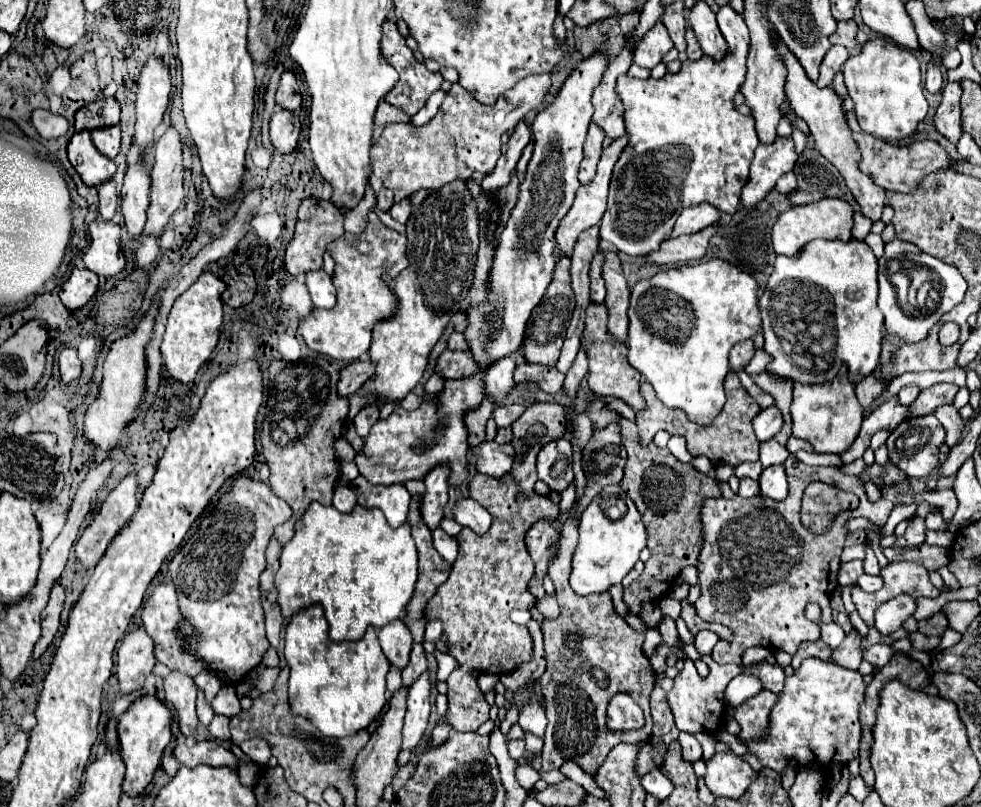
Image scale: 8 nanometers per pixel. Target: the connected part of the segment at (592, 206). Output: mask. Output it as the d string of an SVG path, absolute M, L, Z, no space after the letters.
M623 134L619 140L613 140L607 148L603 148L601 160L599 160L599 166L597 166L597 176L595 176L587 186L579 186L579 192L577 192L577 196L575 196L575 202L573 202L571 210L567 212L567 216L561 220L561 224L559 224L559 228L557 228L557 248L559 248L561 254L571 256L573 244L575 244L577 236L579 236L583 230L587 230L587 228L601 224L601 218L603 218L603 212L605 212L605 204L607 204L609 178L611 178L613 166L615 166L615 162L619 160L619 154L623 152L625 146L627 146L627 134Z

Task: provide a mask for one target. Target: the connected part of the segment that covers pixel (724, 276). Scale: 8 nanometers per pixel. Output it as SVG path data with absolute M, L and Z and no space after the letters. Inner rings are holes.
M713 258L709 262L683 264L681 268L671 268L671 270L659 272L649 280L641 280L631 290L629 338L627 338L629 356L627 356L627 360L653 386L657 398L665 406L681 408L689 416L689 420L699 426L711 424L715 420L715 414L719 414L725 404L723 382L729 372L729 360L727 360L729 350L737 342L755 338L755 334L761 328L757 288L759 288L759 284L751 274L735 268L733 264L729 264L721 258ZM673 294L681 296L681 300L677 304L675 304L675 298L671 298ZM643 334L649 338L655 336L657 342L655 344L651 344L647 340L637 342L635 338L643 336Z

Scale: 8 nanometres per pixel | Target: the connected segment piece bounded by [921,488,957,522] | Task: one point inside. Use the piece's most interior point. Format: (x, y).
(944, 500)

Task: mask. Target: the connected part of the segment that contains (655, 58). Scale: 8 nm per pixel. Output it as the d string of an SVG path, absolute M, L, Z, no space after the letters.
M661 20L655 22L655 26L639 40L637 50L633 52L633 62L643 68L655 68L663 56L673 48L673 40L667 34L667 28Z

